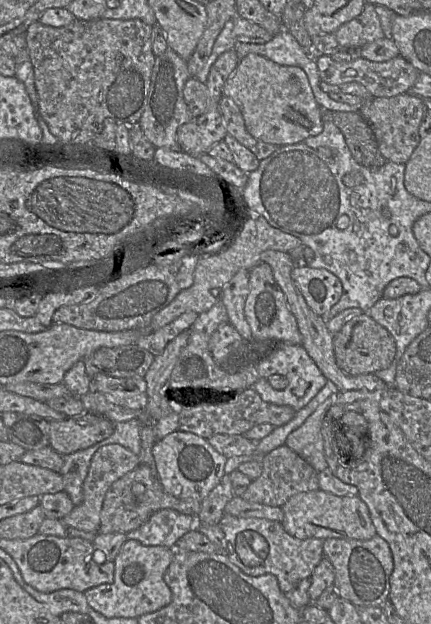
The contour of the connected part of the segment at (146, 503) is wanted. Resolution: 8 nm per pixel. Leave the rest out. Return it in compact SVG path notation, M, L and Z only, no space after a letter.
M140 464L115 481L106 492L101 513L99 533L124 533L139 528L148 518L161 509L173 509L182 514L197 516L201 502L181 499L167 493L150 466Z

